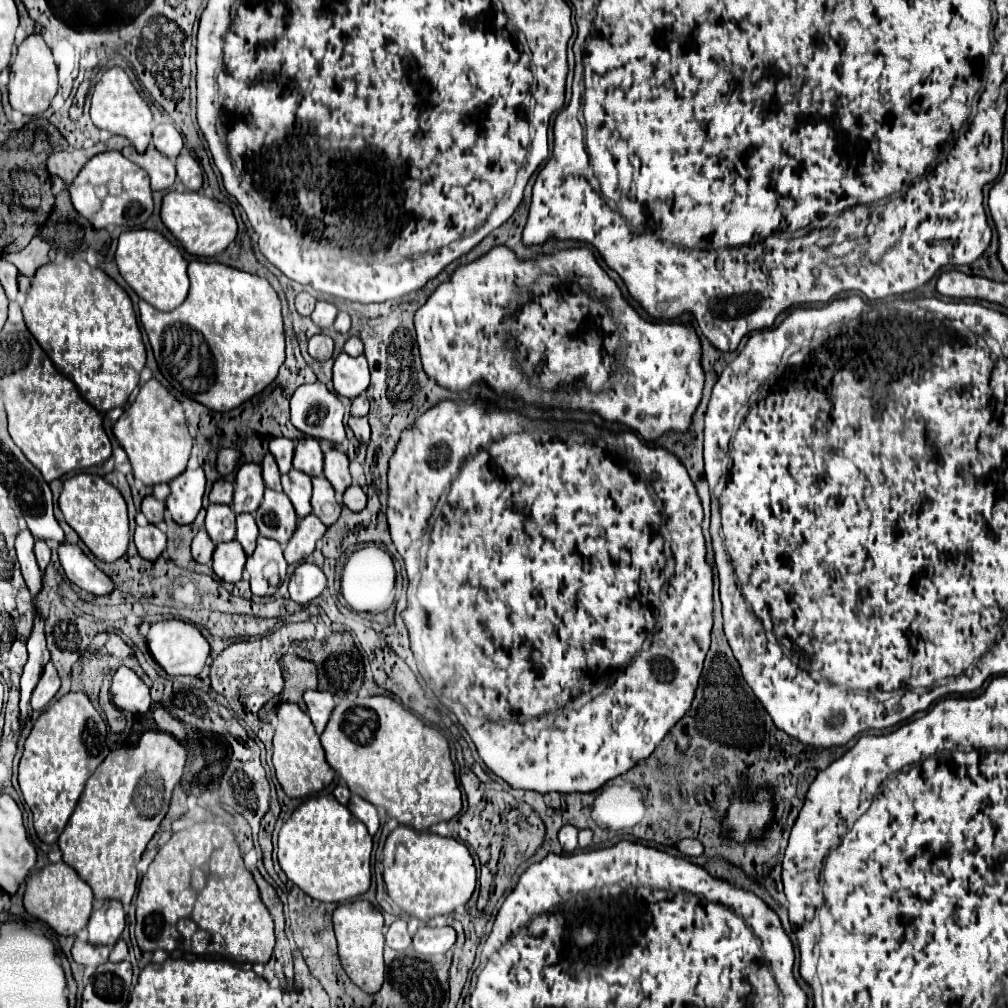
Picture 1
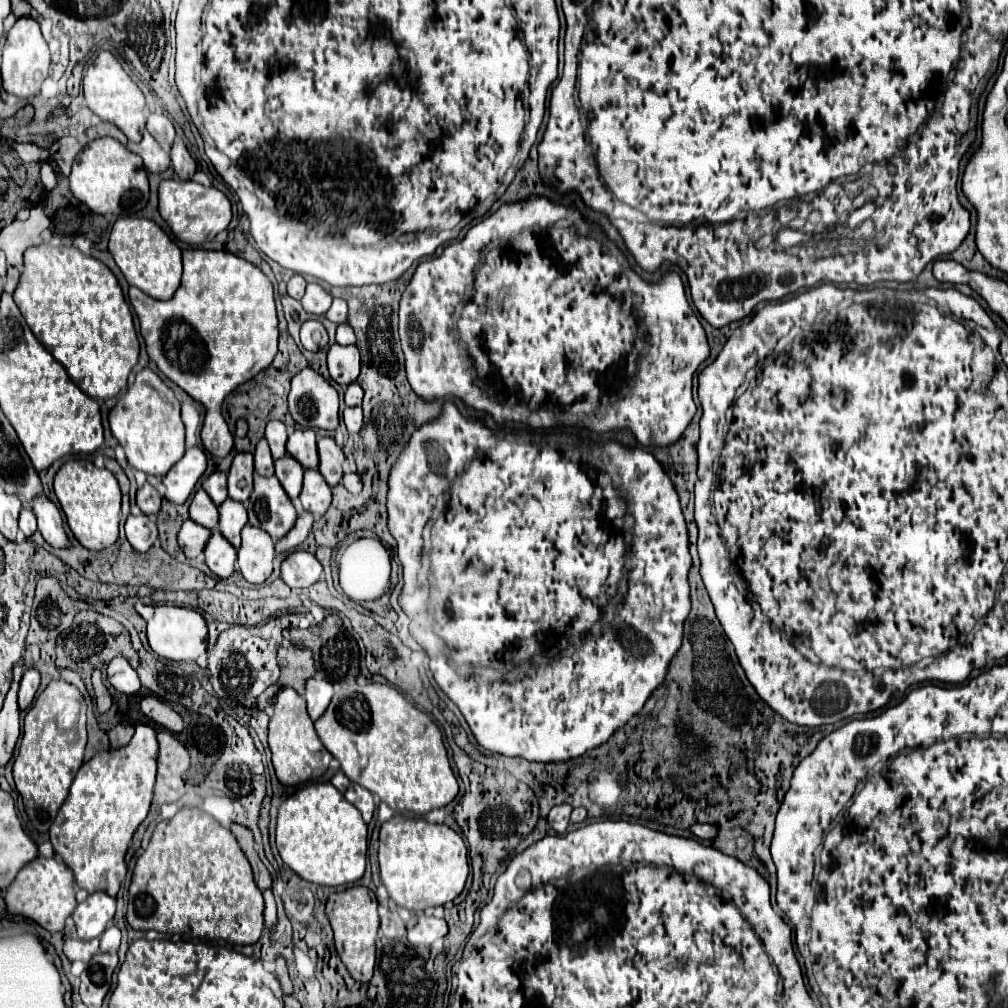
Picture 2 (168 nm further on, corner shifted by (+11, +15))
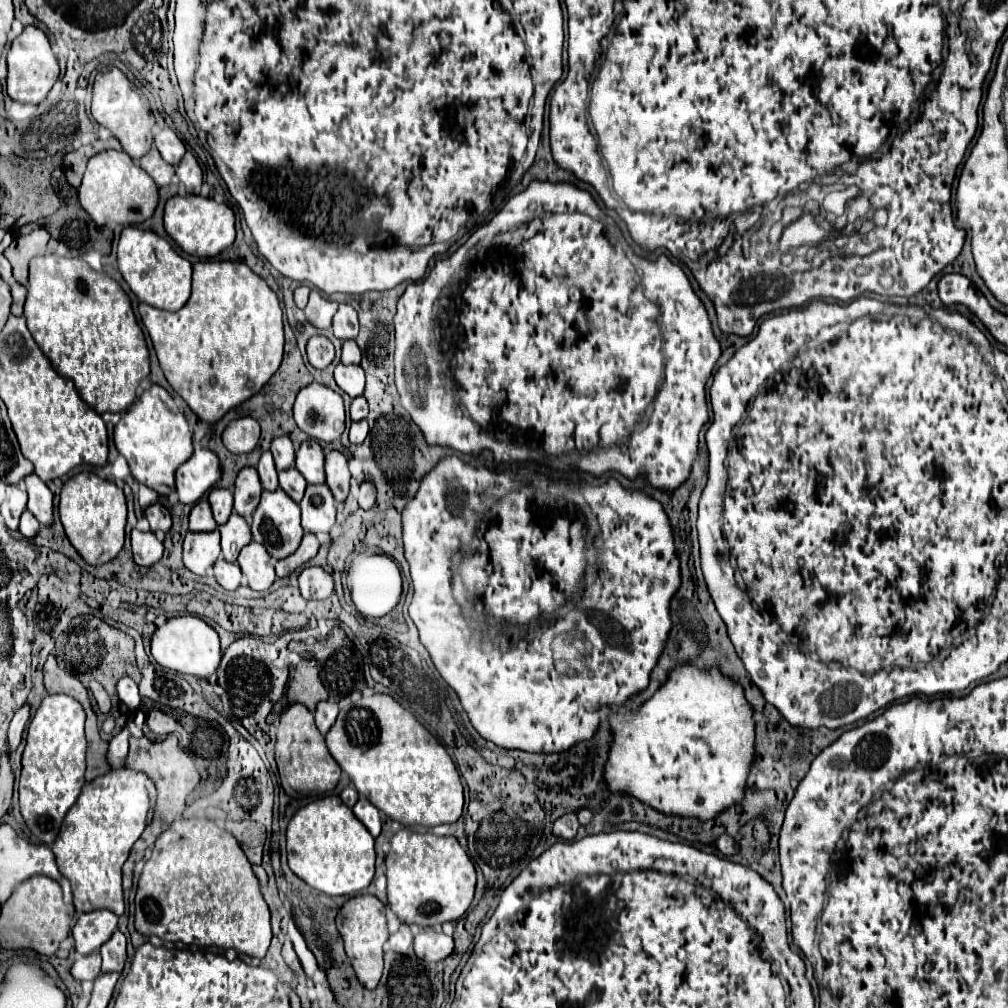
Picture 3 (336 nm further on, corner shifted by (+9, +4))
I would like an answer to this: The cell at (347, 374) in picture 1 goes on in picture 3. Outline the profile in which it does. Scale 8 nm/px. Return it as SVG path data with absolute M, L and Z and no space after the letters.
M337 364L335 368L335 382L337 386L349 394L351 398L363 394L363 388L365 388L365 374L363 374L363 368L359 364Z

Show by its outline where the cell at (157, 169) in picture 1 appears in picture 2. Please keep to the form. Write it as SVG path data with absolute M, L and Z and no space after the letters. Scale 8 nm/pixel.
M145 133L145 137L143 137L141 143L129 143L127 149L133 151L133 153L137 153L143 159L143 163L145 163L145 167L147 167L149 173L163 173L165 169L171 167L169 153L163 151L161 145L149 133Z

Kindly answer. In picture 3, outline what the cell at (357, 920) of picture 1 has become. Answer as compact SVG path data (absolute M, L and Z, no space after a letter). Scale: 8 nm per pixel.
M359 894L355 898L349 898L339 914L337 914L337 930L343 938L347 958L357 974L357 980L367 988L373 990L379 984L381 972L383 972L383 944L387 940L387 920L385 920L385 904L379 902L371 894Z

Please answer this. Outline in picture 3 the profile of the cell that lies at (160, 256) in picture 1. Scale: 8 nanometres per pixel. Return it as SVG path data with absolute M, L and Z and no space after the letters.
M127 226L119 238L117 262L123 280L141 302L169 312L179 310L187 302L191 294L191 262L179 256L171 244L155 232Z

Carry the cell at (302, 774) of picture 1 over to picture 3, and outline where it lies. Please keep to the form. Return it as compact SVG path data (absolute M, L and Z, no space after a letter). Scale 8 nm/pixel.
M291 704L281 714L281 722L277 726L275 760L277 760L277 770L279 770L281 786L283 786L283 790L289 796L325 794L325 792L333 790L337 786L337 782L339 782L341 768L329 756L329 750L325 746L325 738L315 728L313 714L303 704Z

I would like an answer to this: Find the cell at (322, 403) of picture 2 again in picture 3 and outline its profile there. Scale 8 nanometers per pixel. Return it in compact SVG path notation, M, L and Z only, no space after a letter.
M311 382L301 388L293 404L297 426L311 438L321 442L339 440L345 430L345 408L341 394Z

